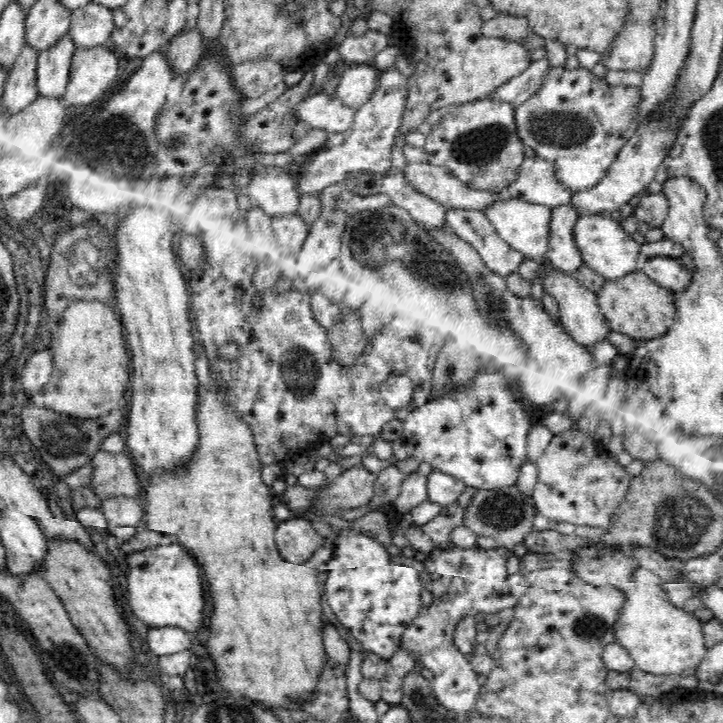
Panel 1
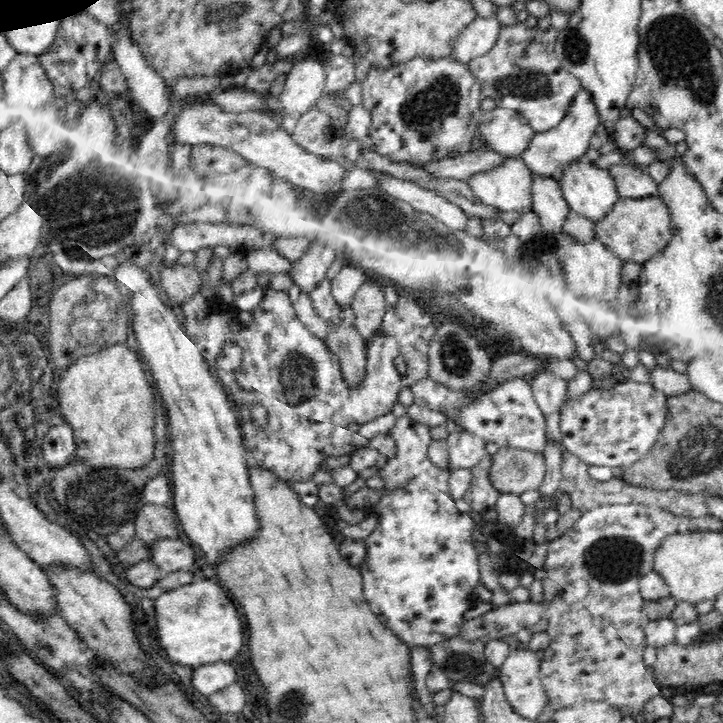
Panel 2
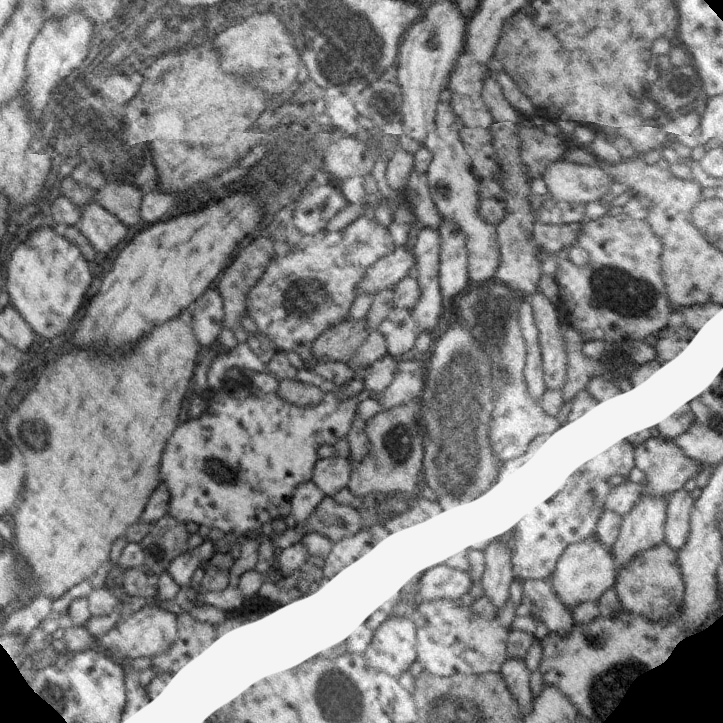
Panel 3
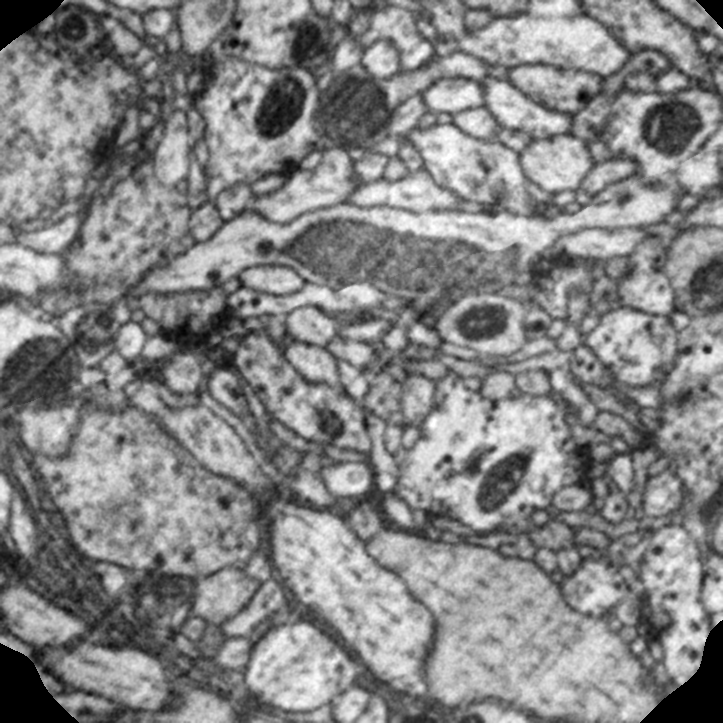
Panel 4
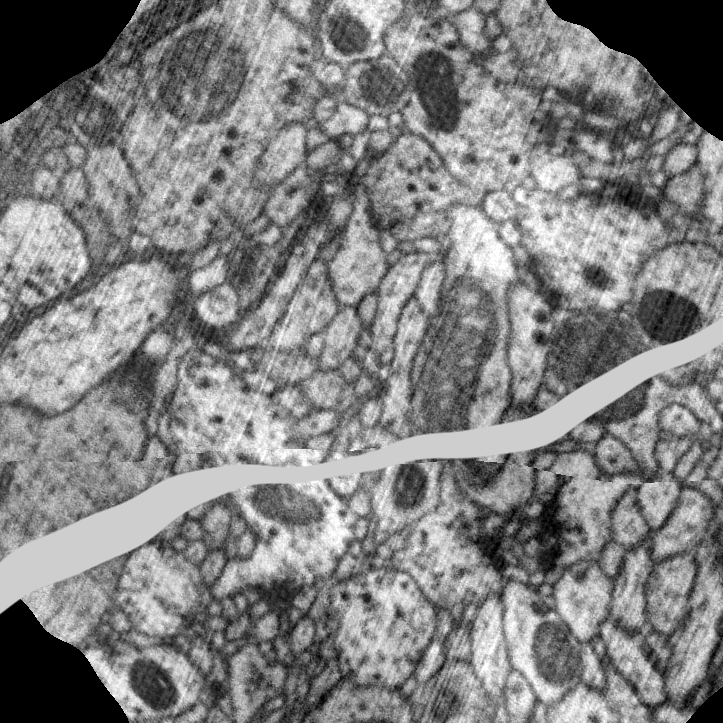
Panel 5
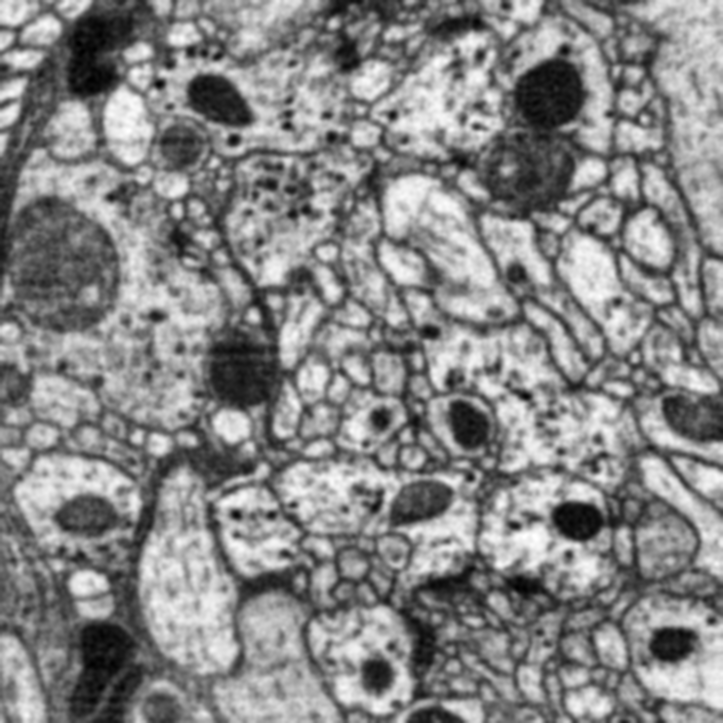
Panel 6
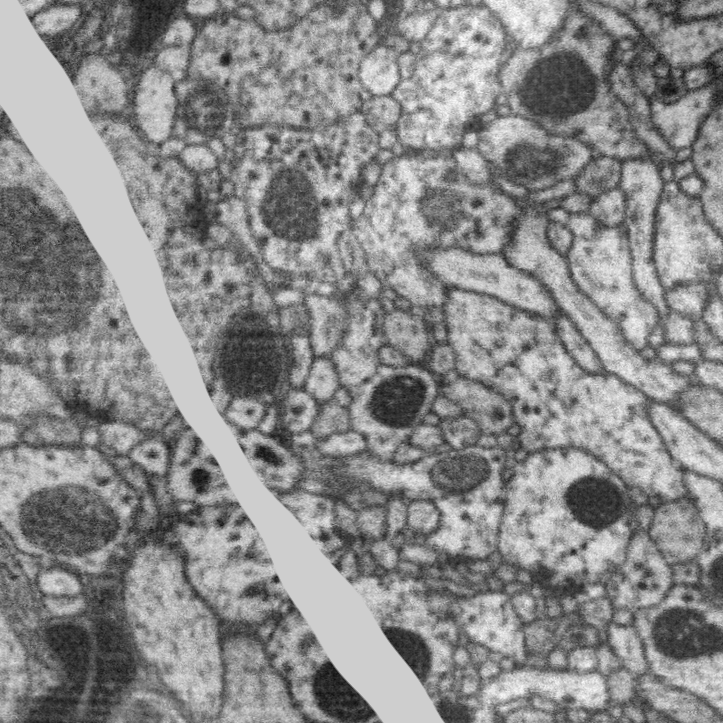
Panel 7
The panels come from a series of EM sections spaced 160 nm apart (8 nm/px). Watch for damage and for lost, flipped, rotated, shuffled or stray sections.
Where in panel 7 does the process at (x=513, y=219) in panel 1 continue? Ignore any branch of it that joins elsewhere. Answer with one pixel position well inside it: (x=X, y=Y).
(x=600, y=261)

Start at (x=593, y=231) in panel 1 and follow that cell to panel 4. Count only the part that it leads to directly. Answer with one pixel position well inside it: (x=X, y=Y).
(x=513, y=108)

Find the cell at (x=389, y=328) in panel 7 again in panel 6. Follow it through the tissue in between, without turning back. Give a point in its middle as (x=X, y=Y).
(x=390, y=373)

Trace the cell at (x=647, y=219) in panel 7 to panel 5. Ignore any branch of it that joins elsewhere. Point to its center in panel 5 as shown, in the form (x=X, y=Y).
(x=669, y=451)

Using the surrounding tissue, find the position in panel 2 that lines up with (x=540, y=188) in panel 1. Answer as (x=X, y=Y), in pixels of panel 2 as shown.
(x=502, y=143)

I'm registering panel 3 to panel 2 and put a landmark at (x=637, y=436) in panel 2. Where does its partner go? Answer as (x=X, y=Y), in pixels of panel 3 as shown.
(x=451, y=659)

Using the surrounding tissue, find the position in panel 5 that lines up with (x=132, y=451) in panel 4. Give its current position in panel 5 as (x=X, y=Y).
(x=250, y=103)

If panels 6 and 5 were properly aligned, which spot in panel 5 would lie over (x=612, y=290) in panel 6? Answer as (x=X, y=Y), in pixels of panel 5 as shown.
(x=602, y=514)

